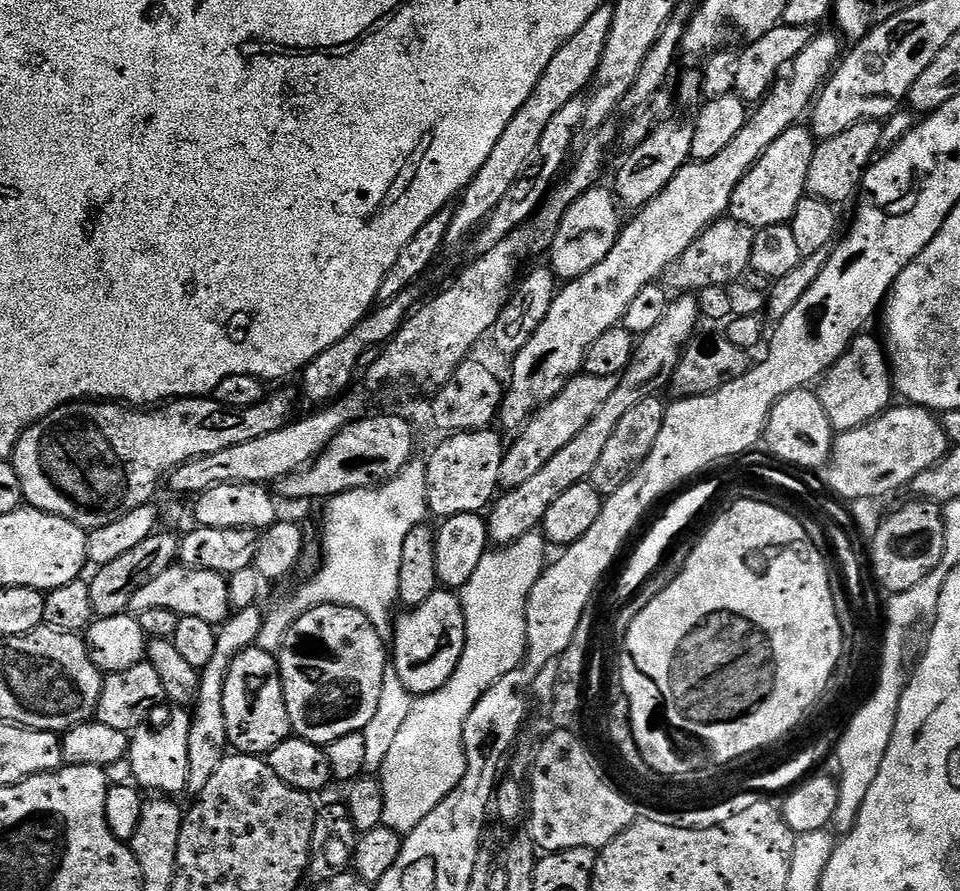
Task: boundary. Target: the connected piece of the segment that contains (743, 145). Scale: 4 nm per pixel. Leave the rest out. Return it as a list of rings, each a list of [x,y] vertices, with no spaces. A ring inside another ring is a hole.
[[[813,35],[806,50],[798,54],[786,74],[781,75],[768,95],[759,101],[760,105],[754,108],[737,136],[714,158],[684,164],[682,170],[670,178],[666,188],[635,213],[629,224],[627,221],[621,227],[620,237],[614,242],[610,254],[606,254],[594,270],[586,270],[586,274],[567,281],[557,291],[550,314],[546,314],[542,326],[534,330],[534,338],[530,338],[511,361],[512,377],[506,380],[498,417],[499,427],[505,433],[519,433],[539,408],[553,400],[583,369],[586,350],[590,350],[606,330],[623,321],[634,297],[648,284],[657,283],[670,262],[674,262],[694,238],[701,236],[715,220],[727,213],[730,198],[734,198],[734,190],[738,190],[738,182],[742,182],[754,162],[762,158],[766,146],[770,146],[778,134],[797,127],[803,116],[805,119],[820,89],[832,75],[834,65],[841,59],[840,44],[839,35]]]

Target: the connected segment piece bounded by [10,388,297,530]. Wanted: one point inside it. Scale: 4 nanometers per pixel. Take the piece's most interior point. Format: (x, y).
(91, 461)

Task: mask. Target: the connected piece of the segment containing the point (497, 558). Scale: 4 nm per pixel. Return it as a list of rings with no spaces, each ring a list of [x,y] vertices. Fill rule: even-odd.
[[[537,530],[522,534],[522,538],[512,544],[489,550],[482,562],[478,562],[478,570],[474,570],[470,582],[458,592],[466,642],[460,664],[454,674],[450,674],[446,686],[414,699],[412,692],[402,686],[402,678],[398,678],[395,670],[384,675],[378,711],[366,722],[363,731],[366,769],[369,773],[378,773],[386,798],[383,827],[401,834],[412,832],[414,826],[462,782],[466,770],[462,726],[466,726],[466,718],[478,698],[482,698],[502,674],[510,674],[510,670],[524,663],[524,653],[528,650],[526,606],[546,567],[544,551],[549,548],[543,531]]]

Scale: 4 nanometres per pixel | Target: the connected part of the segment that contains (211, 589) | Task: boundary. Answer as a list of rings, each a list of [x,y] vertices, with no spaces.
[[[182,563],[162,570],[154,582],[146,582],[138,594],[134,594],[130,605],[131,611],[138,614],[142,610],[174,610],[174,614],[202,618],[202,622],[210,622],[219,626],[228,619],[233,611],[232,595],[228,589],[228,576],[214,570],[198,570],[188,568]]]

